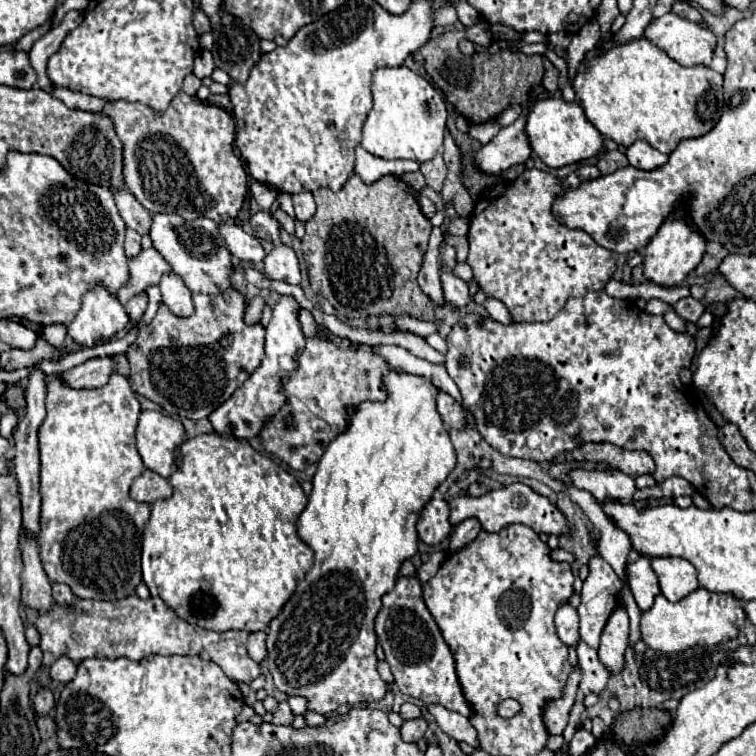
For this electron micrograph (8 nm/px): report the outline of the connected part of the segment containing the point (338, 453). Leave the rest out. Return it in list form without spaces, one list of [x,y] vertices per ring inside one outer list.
[[[390,369],[390,371],[384,373],[382,383],[384,383],[384,389],[388,393],[386,401],[382,401],[382,403],[378,403],[378,401],[362,401],[360,405],[348,405],[346,407],[348,429],[344,433],[340,433],[328,445],[328,449],[324,451],[324,455],[318,461],[318,469],[316,469],[316,475],[312,479],[312,493],[308,497],[308,505],[300,513],[298,523],[296,523],[300,539],[314,549],[316,561],[314,561],[314,567],[306,573],[306,579],[298,583],[294,595],[288,599],[288,603],[284,605],[280,615],[268,627],[268,641],[266,641],[266,645],[268,645],[268,667],[270,667],[270,673],[272,673],[272,679],[274,679],[276,687],[280,687],[280,691],[284,691],[286,695],[302,695],[302,697],[306,697],[310,711],[316,711],[320,715],[332,713],[340,705],[346,705],[346,703],[350,707],[354,707],[358,703],[380,701],[386,695],[388,685],[380,679],[380,673],[376,669],[378,659],[376,659],[376,653],[374,653],[376,643],[378,643],[376,641],[376,633],[374,633],[374,619],[376,619],[376,615],[378,615],[378,611],[382,607],[380,599],[382,599],[384,593],[388,593],[394,587],[402,561],[410,559],[412,555],[418,553],[418,535],[416,535],[418,515],[420,515],[422,507],[430,501],[430,497],[436,491],[436,487],[446,479],[446,475],[456,465],[456,451],[454,451],[454,447],[450,443],[448,431],[444,429],[442,417],[436,411],[436,395],[438,395],[440,389],[432,383],[432,379],[422,377],[422,375],[412,375],[412,373],[406,373],[406,371]]]

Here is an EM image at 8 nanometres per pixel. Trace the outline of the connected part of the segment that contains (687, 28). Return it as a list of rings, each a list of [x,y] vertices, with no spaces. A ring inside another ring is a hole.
[[[666,13],[652,21],[646,29],[646,39],[666,51],[680,65],[706,65],[710,67],[716,49],[712,31],[686,21],[674,13]]]

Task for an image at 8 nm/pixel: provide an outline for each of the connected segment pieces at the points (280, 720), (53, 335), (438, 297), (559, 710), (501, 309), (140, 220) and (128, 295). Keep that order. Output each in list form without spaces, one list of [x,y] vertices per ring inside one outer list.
[[[284,701],[284,703],[280,703],[280,707],[278,707],[278,711],[274,713],[274,725],[292,725],[292,721],[294,721],[294,715],[292,715],[292,711],[290,711],[290,705]]]
[[[48,325],[48,327],[42,327],[40,331],[40,337],[46,339],[52,347],[62,347],[64,339],[66,339],[66,327],[64,325]]]
[[[432,227],[428,249],[424,253],[424,261],[420,265],[418,273],[418,285],[420,289],[438,305],[444,305],[444,295],[442,295],[442,283],[440,283],[440,243],[442,243],[442,229]]]
[[[576,665],[570,679],[568,679],[568,683],[566,683],[564,695],[546,705],[544,723],[546,723],[550,735],[562,735],[562,731],[564,731],[566,723],[568,723],[568,715],[570,715],[570,709],[572,709],[572,703],[574,703],[574,697],[576,697],[580,677],[582,677],[582,673],[580,673],[580,667]]]
[[[486,299],[484,307],[486,307],[486,311],[490,313],[492,319],[496,319],[496,321],[500,321],[500,323],[504,323],[504,325],[510,325],[510,323],[512,323],[512,317],[510,317],[510,313],[508,313],[508,309],[504,307],[502,301],[498,301],[498,299]]]
[[[112,189],[112,193],[120,209],[120,215],[126,221],[126,227],[136,229],[136,233],[140,235],[148,235],[150,225],[152,225],[150,211],[144,209],[142,203],[128,189]]]
[[[154,247],[144,249],[138,257],[130,259],[130,283],[118,291],[118,301],[126,305],[148,285],[158,285],[160,277],[170,269],[172,267],[168,265],[168,261],[164,261],[164,257],[160,257],[160,253]]]

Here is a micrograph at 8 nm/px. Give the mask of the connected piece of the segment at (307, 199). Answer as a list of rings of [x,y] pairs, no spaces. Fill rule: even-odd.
[[[302,191],[298,195],[292,197],[294,199],[294,213],[296,213],[296,219],[306,223],[308,219],[312,219],[314,211],[316,211],[316,205],[314,205],[314,197],[310,191]]]

